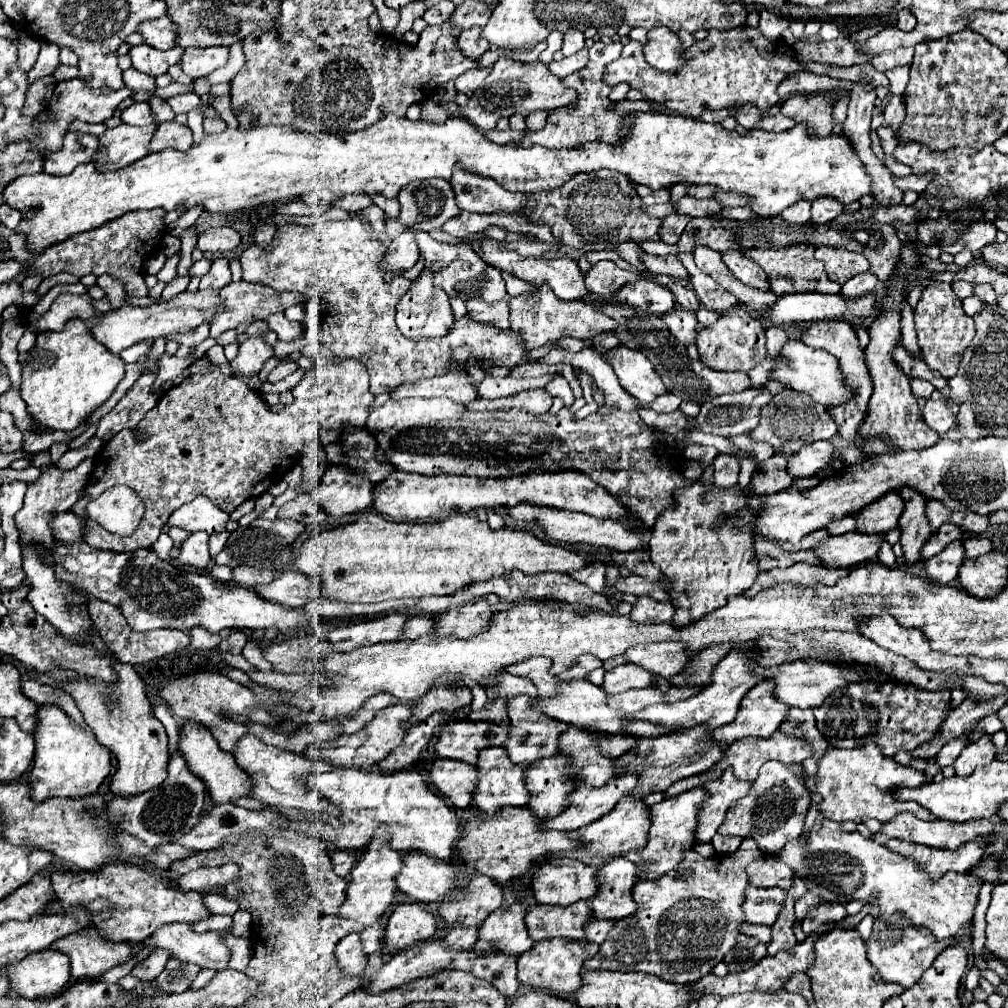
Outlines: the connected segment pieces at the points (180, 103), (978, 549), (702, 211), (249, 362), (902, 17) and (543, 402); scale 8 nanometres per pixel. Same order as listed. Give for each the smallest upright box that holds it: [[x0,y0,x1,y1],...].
[[166,92,200,114],[964,536,992,558],[676,196,722,218],[230,322,274,372],[896,12,916,32],[526,388,552,414]]

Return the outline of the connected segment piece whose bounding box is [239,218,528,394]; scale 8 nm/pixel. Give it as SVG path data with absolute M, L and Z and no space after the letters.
M358 218L338 220L338 222L322 222L312 226L300 226L300 224L284 224L278 228L278 232L272 238L270 248L262 248L254 243L246 249L240 257L243 271L243 279L247 282L264 284L274 288L276 292L300 292L306 294L306 316L303 327L314 322L322 322L322 338L320 342L332 350L338 358L356 358L360 360L368 374L370 374L370 392L372 394L384 394L400 384L406 384L408 380L418 382L422 378L430 378L434 374L444 374L448 368L450 356L454 356L462 366L466 366L466 360L470 356L480 358L480 362L496 360L500 366L514 368L518 362L522 362L522 356L528 354L520 346L518 332L512 330L498 330L490 324L480 324L470 320L470 316L464 316L462 320L454 322L454 328L444 338L428 338L428 342L412 342L408 338L400 336L400 330L394 322L394 308L400 302L400 298L408 290L408 280L392 280L390 284L384 280L386 272L378 268L378 260L382 260L384 244L374 236L374 232L364 230L362 222Z

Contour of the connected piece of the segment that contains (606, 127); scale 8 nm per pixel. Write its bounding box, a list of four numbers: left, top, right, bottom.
[520,40,622,148]

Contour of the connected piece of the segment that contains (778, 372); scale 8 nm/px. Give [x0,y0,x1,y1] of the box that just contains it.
[772,340,854,408]

